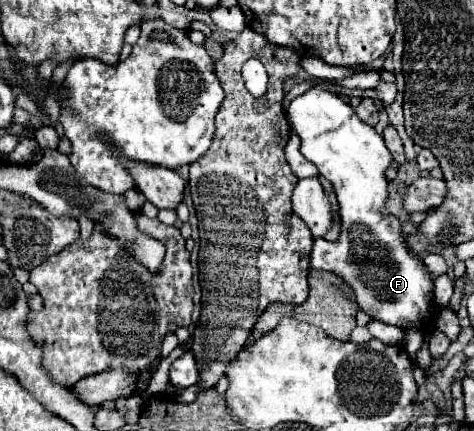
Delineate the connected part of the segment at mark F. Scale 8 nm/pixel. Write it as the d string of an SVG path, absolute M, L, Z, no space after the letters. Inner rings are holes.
M310 88L308 92L296 96L288 106L288 120L294 132L302 140L300 152L304 154L306 160L316 164L318 172L326 180L332 182L340 206L340 224L342 224L340 236L336 242L314 238L314 246L310 252L310 266L338 274L354 290L358 308L362 312L368 312L374 320L392 324L404 332L416 328L418 332L428 334L434 328L432 274L426 268L426 264L420 260L420 256L410 254L410 250L406 250L406 234L402 232L402 222L386 210L386 202L388 202L386 170L392 166L392 156L384 144L382 134L378 134L372 126L364 124L356 116L354 108L346 104L340 96L320 88Z

